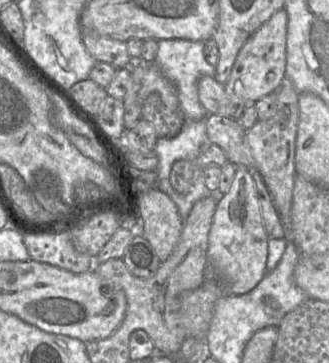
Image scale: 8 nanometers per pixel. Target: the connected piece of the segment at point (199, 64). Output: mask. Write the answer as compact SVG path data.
M162 39L158 41L159 48L153 65L175 85L180 107L186 120L197 121L207 118L210 114L199 101L197 83L202 76L215 77L216 67L205 59L204 42L186 39Z

